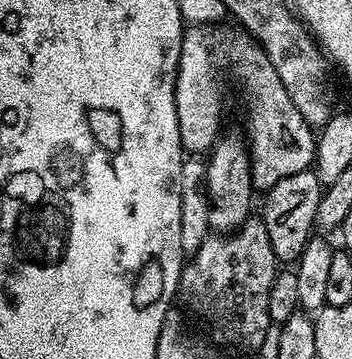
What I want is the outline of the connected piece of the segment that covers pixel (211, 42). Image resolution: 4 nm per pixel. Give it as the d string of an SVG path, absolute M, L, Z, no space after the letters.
M193 25L185 29L180 72L176 75L176 107L182 144L185 151L196 156L215 147L216 139L222 134L224 81L229 74L244 89L244 98L248 101L246 138L252 155L252 184L257 191L267 192L278 180L286 180L286 176L294 176L294 172L302 172L315 163L317 135L302 112L298 112L294 100L290 100L286 84L282 84L260 43L239 25L224 25Z

